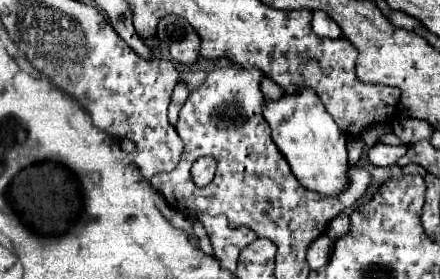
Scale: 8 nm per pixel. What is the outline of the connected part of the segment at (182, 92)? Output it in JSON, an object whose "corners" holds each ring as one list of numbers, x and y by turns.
{"corners":[[178,81,178,85,174,87,174,93,172,93,172,103,170,103,170,111,168,111,168,117,170,117,170,123,176,125,176,119,178,119,178,113,182,109,182,105,186,103,188,99,188,87,184,81]]}

